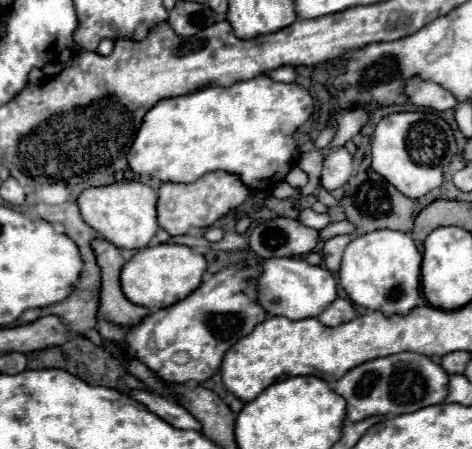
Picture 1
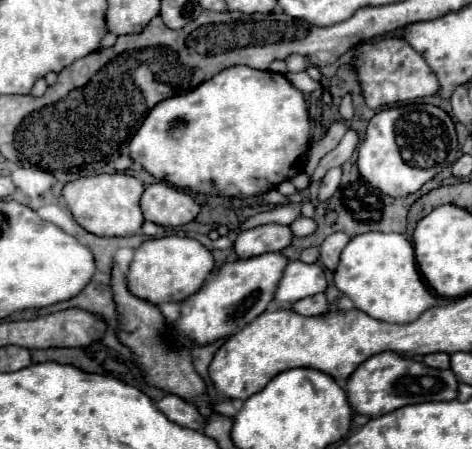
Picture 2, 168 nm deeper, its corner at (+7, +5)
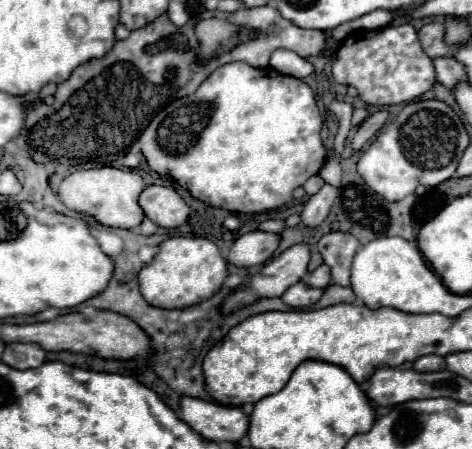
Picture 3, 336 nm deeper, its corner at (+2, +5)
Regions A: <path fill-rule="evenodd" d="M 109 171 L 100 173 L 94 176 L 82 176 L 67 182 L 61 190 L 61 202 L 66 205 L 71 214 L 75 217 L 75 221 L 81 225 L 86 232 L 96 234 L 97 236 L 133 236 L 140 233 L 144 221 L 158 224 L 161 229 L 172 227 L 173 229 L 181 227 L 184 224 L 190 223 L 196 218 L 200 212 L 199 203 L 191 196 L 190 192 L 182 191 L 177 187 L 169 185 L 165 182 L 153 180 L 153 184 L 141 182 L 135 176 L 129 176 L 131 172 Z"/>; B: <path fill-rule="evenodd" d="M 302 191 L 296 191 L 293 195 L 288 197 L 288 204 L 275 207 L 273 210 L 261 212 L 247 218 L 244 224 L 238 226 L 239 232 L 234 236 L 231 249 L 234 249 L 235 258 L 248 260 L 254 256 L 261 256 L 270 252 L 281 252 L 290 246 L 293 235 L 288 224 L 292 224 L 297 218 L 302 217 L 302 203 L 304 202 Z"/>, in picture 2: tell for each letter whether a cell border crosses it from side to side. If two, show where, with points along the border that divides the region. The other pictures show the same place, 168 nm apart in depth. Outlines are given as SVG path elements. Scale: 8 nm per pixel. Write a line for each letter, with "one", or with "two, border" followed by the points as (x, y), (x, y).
A: two, border (146, 184), (139, 199), (139, 207), (144, 220)
B: two, border (287, 225), (265, 223), (239, 231)

